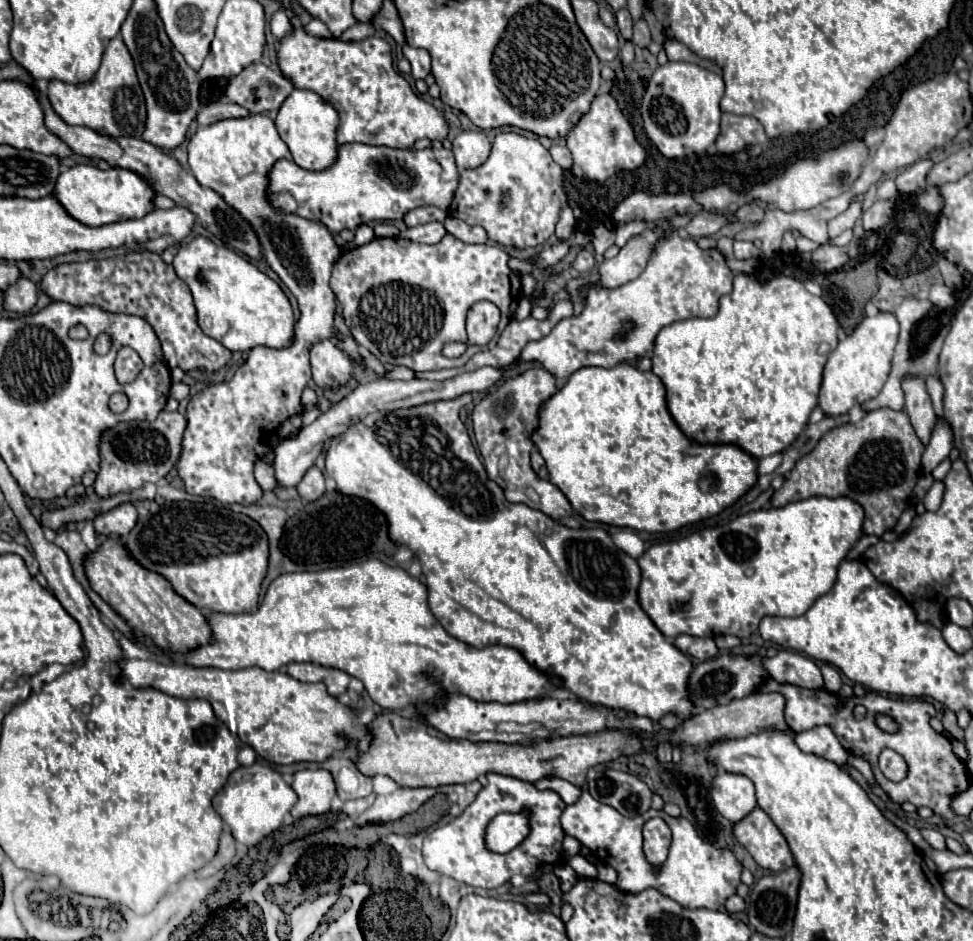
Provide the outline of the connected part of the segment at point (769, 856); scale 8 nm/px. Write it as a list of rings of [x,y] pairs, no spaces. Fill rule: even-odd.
[[[760,807],[734,825],[734,835],[760,867],[782,871],[794,865],[788,841]]]

